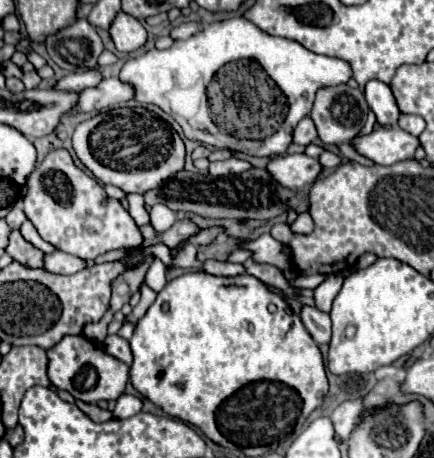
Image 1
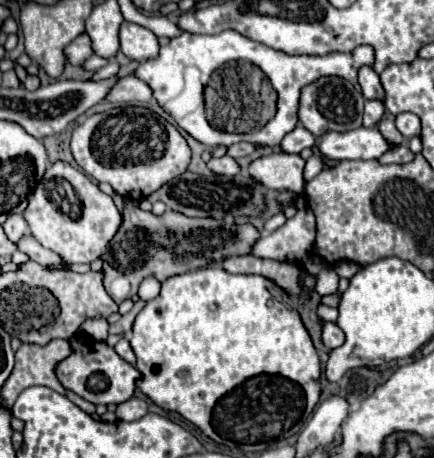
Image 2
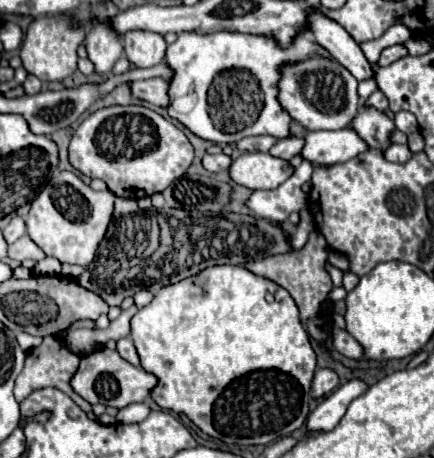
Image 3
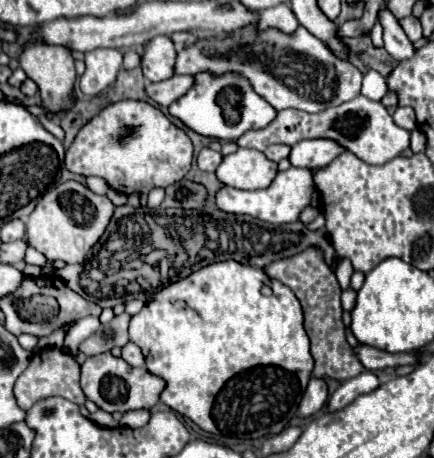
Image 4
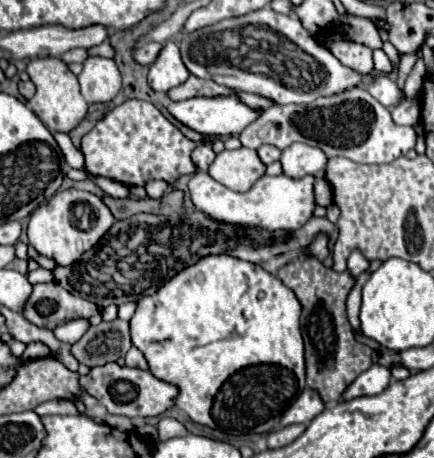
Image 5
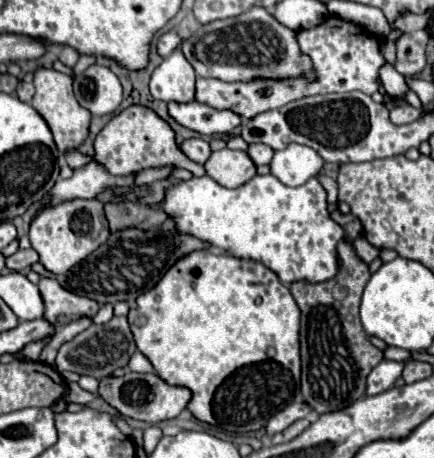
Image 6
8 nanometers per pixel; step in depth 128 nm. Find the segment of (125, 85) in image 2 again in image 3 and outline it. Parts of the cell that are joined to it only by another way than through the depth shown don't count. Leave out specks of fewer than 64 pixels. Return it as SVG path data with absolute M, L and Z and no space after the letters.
M150 78L150 80L138 80L132 82L132 94L140 100L146 100L150 104L166 108L170 104L168 100L168 78Z

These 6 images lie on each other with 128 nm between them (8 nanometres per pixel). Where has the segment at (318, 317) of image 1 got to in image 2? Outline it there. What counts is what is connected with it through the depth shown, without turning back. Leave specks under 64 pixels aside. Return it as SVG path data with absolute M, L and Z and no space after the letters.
M326 322L324 328L322 328L322 340L324 340L324 344L326 344L330 350L334 350L334 348L338 348L338 346L344 344L344 332L342 332L336 324Z

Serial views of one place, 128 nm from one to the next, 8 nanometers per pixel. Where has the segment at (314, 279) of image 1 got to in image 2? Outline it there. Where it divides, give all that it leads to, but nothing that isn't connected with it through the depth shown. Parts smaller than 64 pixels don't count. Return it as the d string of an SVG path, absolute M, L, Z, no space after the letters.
M326 268L322 270L318 276L318 282L316 282L316 292L320 296L328 296L328 294L336 294L338 292L338 274L332 270L332 268Z

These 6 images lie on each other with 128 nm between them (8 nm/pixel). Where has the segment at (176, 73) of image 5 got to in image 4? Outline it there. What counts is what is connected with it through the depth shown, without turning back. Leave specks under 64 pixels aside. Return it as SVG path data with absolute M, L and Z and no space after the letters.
M156 36L142 52L142 72L148 82L162 82L174 76L176 50L168 36Z

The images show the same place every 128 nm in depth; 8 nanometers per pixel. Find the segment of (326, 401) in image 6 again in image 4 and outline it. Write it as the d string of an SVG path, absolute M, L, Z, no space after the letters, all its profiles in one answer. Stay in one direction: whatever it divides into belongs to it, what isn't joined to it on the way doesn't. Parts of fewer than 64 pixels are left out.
M308 248L308 252L300 252L300 256L292 256L288 260L276 260L276 264L268 264L264 272L270 278L276 278L282 284L286 284L296 294L296 298L304 308L304 330L310 338L310 352L316 362L312 376L322 380L332 378L344 382L348 378L362 374L366 368L358 360L354 348L346 342L346 330L342 324L342 306L340 306L342 288L336 280L336 274L322 260L320 252L316 252L316 248Z

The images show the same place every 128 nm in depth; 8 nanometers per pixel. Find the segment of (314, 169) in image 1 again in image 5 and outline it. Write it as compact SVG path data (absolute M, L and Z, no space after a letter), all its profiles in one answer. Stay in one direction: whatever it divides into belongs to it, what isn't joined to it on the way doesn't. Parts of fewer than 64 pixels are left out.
M238 148L224 150L210 164L208 174L234 192L246 192L264 174L266 166L256 156L256 150Z

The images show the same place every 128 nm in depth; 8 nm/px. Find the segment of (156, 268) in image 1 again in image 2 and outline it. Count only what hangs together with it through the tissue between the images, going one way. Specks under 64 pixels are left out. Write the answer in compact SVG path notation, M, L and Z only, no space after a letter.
M152 276L146 278L146 280L140 284L140 288L138 288L138 296L140 296L140 300L144 300L144 302L156 298L158 292L160 292L160 282L158 282L156 278L152 278Z

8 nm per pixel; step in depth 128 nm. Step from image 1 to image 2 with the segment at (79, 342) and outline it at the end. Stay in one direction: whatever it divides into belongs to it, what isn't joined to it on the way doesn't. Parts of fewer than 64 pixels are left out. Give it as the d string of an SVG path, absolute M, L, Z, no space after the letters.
M74 336L70 340L70 346L72 346L72 354L66 360L62 360L56 368L58 380L62 382L64 388L76 392L80 398L84 398L92 404L106 404L106 406L122 404L134 396L136 382L142 378L142 374L132 364L122 360L114 352L114 348L110 348L106 342L98 342L98 340L80 342L78 336Z

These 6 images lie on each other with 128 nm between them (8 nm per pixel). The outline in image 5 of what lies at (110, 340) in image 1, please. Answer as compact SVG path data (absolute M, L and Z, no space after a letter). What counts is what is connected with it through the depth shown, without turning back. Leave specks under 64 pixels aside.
M130 348L130 352L126 354L126 366L134 366L134 368L142 368L142 370L148 370L148 362L144 358L144 354L138 350L138 348Z

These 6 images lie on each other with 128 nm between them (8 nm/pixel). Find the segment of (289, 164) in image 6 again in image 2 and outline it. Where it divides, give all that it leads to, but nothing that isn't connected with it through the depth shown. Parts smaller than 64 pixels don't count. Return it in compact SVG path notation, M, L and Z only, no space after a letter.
M356 128L348 132L326 132L316 138L316 146L326 160L372 160L392 148L378 128Z

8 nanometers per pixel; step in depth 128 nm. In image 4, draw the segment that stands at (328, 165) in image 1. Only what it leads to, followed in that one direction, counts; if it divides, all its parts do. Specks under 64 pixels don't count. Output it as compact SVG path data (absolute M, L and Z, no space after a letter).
M288 168L284 172L278 172L272 184L264 190L238 190L222 186L216 192L216 206L222 212L228 214L248 214L252 218L272 222L272 224L288 224L296 222L300 218L300 212L310 206L310 196L314 191L313 172L306 168Z

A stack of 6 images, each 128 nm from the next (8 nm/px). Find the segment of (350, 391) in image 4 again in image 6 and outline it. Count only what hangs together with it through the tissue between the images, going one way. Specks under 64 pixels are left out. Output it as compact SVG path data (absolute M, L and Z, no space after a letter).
M382 360L368 376L368 396L376 396L376 394L382 394L388 388L392 388L394 382L398 380L398 376L402 374L402 370L404 370L404 362Z

